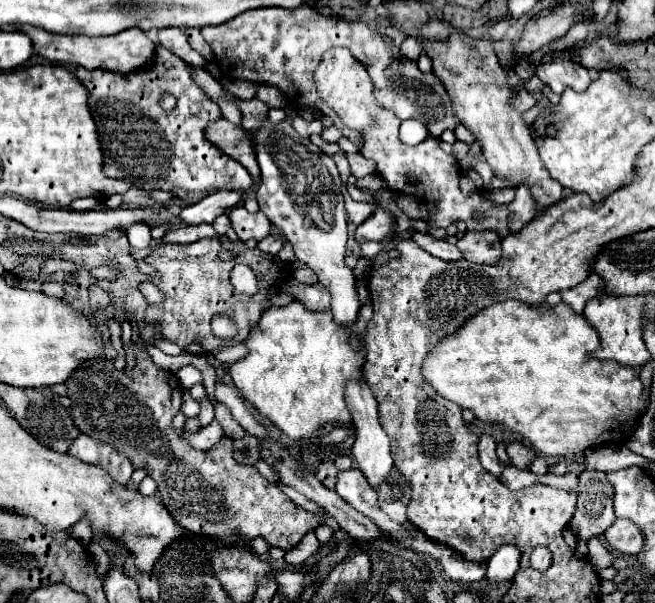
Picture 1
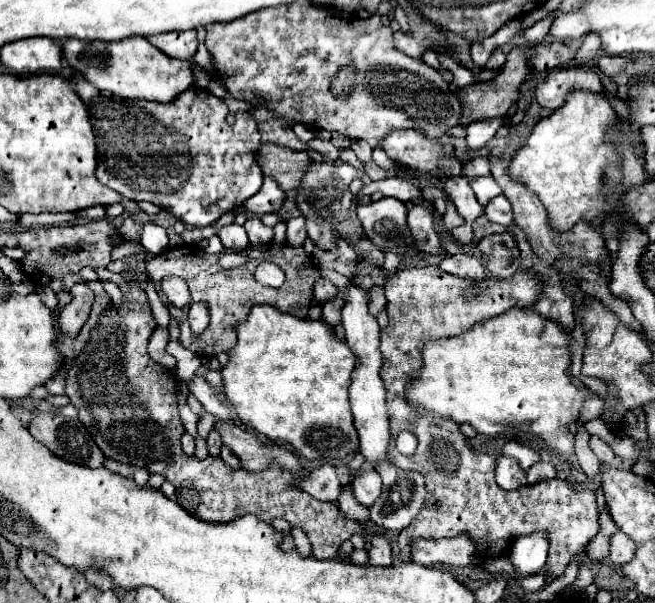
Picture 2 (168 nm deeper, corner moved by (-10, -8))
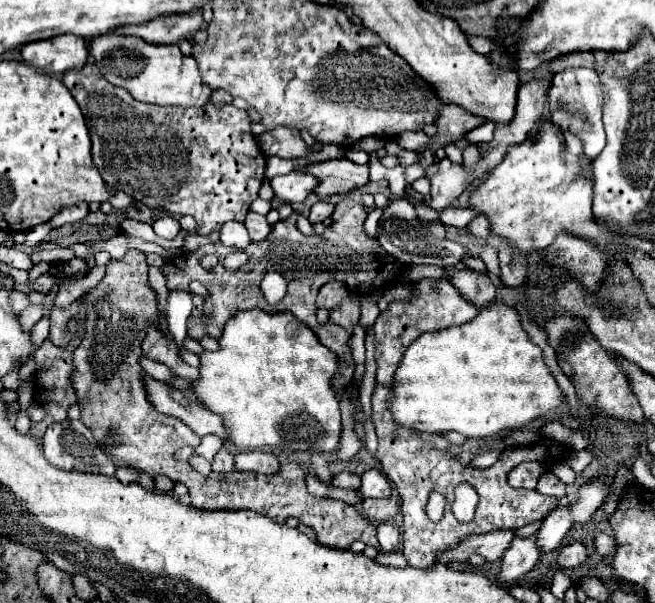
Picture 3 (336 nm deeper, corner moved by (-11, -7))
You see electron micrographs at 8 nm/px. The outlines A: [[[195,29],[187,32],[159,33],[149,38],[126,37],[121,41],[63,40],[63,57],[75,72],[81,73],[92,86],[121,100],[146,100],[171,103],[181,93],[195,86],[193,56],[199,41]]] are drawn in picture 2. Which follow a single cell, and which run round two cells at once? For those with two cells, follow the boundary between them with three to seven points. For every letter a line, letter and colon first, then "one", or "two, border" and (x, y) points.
A: two, border (149, 38), (167, 56), (187, 60), (191, 64)

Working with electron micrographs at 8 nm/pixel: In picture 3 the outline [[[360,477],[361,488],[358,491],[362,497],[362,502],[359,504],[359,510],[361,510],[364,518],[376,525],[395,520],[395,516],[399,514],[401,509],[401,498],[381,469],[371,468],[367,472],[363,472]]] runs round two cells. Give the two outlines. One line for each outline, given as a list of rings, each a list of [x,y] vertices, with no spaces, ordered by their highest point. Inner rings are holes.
[[[369,469],[361,474],[361,485],[359,493],[364,498],[388,498],[392,496],[394,487],[392,483],[385,477],[381,469]]]
[[[396,490],[388,498],[364,498],[359,504],[362,515],[370,522],[379,525],[381,522],[392,522],[401,509],[401,498]]]

